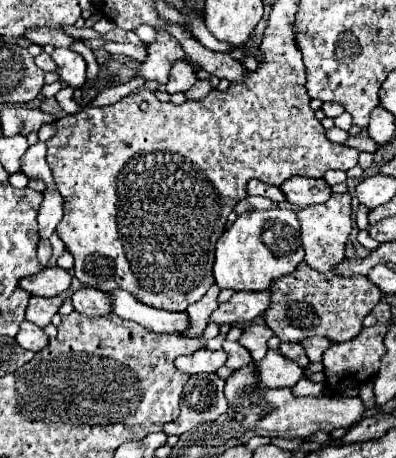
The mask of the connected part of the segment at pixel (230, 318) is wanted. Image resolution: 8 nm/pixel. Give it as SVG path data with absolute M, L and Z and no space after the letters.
M269 290L265 292L235 292L225 304L219 304L219 308L211 314L211 322L217 324L243 324L251 322L259 314L267 310L269 302Z

